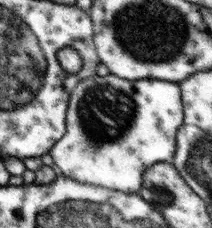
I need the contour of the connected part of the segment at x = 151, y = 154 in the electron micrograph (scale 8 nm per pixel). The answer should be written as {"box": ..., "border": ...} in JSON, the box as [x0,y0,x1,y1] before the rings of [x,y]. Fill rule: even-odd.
{"box":[50,74,184,194],"border":[[[98,74],[82,79],[70,95],[65,117],[65,134],[50,151],[60,173],[73,181],[125,194],[139,194],[145,170],[158,163],[172,163],[176,131],[184,122],[180,85],[161,79],[128,81],[116,75]]]}

